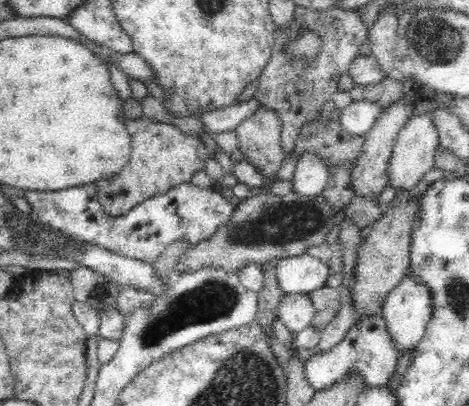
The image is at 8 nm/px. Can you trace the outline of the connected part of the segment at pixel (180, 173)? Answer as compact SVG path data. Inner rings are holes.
M147 117L126 120L126 129L131 138L131 152L121 172L107 179L99 179L98 201L110 217L123 216L131 208L153 196L161 196L171 188L186 183L195 172L205 171L208 160L206 146L197 137L183 135L171 123L157 122Z

